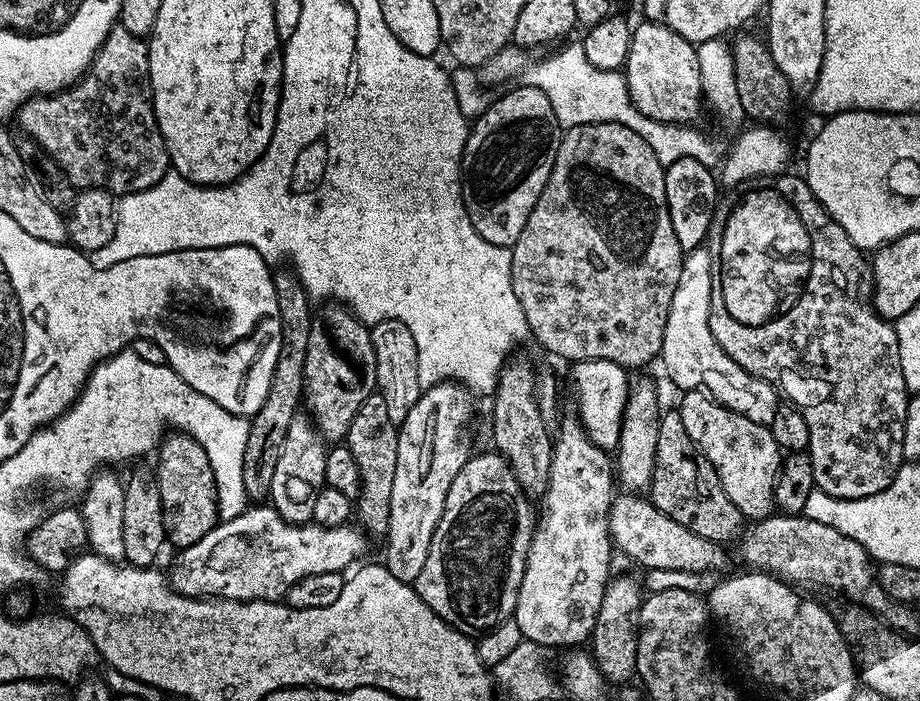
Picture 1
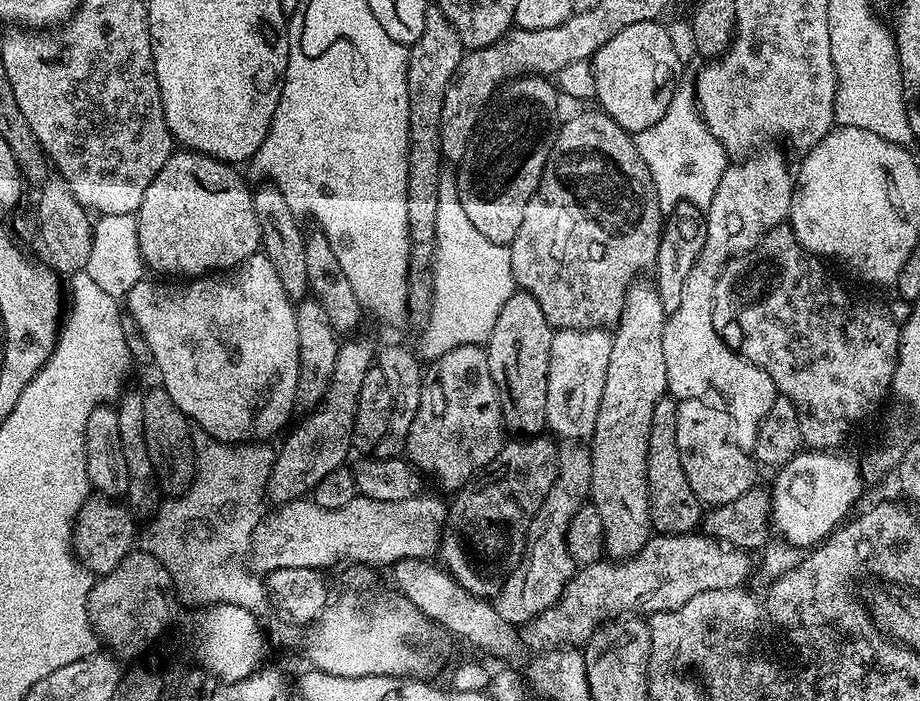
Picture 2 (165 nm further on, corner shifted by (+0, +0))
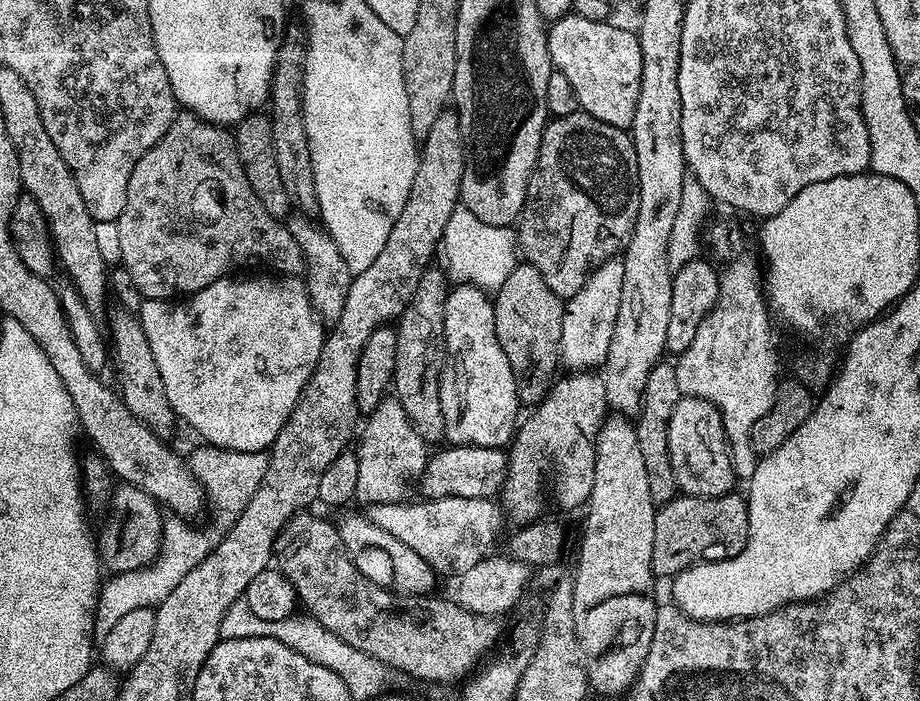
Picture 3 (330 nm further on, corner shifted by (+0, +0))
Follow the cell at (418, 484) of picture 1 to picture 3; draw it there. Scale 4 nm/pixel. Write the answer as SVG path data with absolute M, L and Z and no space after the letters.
M456 284L449 291L444 315L444 354L446 363L444 373L440 376L444 440L449 445L483 448L504 448L511 445L522 405L514 382L514 370L510 370L510 361L506 359L506 354L502 354L502 346L494 328L494 303L485 289L476 288L472 284Z

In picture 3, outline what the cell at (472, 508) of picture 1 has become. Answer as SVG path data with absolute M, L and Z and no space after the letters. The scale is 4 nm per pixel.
M576 370L564 375L568 376L561 375L547 396L529 411L532 413L523 417L507 449L508 477L502 489L502 508L516 526L533 523L541 515L544 475L551 464L556 475L556 500L562 507L587 505L590 490L594 490L596 436L610 412L604 378L596 370Z

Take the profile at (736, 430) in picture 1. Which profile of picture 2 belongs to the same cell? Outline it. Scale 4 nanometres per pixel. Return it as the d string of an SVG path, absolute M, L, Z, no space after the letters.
M704 398L681 400L678 403L678 454L682 458L682 470L686 470L686 482L690 482L690 490L705 505L715 506L734 502L734 498L746 494L757 483L758 465L751 455L743 452L732 439L732 420L723 407L715 408Z

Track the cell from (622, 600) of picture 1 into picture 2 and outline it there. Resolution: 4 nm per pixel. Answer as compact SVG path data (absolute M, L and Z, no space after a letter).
M640 278L628 290L620 323L615 325L610 362L606 365L606 386L602 386L602 406L598 406L598 422L590 441L592 449L592 491L590 503L598 510L604 527L604 551L613 561L619 562L636 556L642 546L651 540L654 529L650 522L648 497L648 447L650 422L654 422L654 406L668 392L666 357L662 350L662 334L668 313L662 306L655 283Z

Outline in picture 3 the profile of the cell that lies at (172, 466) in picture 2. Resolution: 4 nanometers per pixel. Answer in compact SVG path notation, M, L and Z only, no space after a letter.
M113 311L107 317L106 328L112 331L110 336L110 360L116 364L116 380L118 391L124 405L142 422L151 432L161 440L171 441L176 432L178 417L170 406L170 398L166 398L166 386L162 386L162 374L158 374L158 362L154 362L154 354L150 351L150 342L142 330L139 319L128 312Z

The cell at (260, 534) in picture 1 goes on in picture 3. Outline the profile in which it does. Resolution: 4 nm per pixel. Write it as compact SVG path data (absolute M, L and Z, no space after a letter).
M438 498L437 500L425 499L424 504L408 504L409 502L401 502L398 504L382 504L371 509L370 523L374 526L380 526L382 530L386 530L386 534L394 534L394 538L398 538L398 542L406 542L406 546L410 546L410 550L414 550L419 554L431 568L436 569L437 573L453 572L459 574L470 570L474 566L478 566L480 560L485 559L493 551L492 543L496 540L496 535L500 532L500 516L502 520L502 508L495 499L483 500L482 498Z

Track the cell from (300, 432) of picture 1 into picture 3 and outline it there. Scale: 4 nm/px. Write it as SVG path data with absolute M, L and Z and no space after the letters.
M292 214L287 217L286 223L294 242L298 242L298 250L302 250L304 255L302 276L306 281L312 311L325 325L331 326L336 323L336 319L346 307L346 294L350 294L350 282L354 273L350 266L346 266L346 258L342 258L342 250L338 250L327 228L317 223L313 217Z

